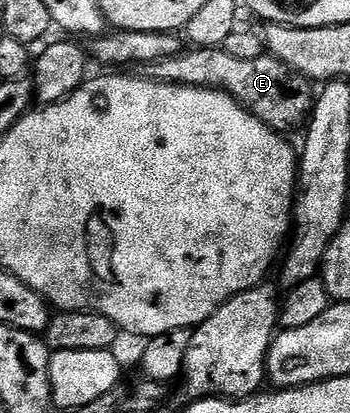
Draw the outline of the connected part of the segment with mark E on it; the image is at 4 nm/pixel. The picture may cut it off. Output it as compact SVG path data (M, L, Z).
M190 47L178 56L148 65L147 76L163 84L186 84L192 88L215 88L218 92L227 92L268 128L282 134L289 134L292 128L300 129L313 111L315 88L309 77L268 54L259 58L231 58L224 47Z

